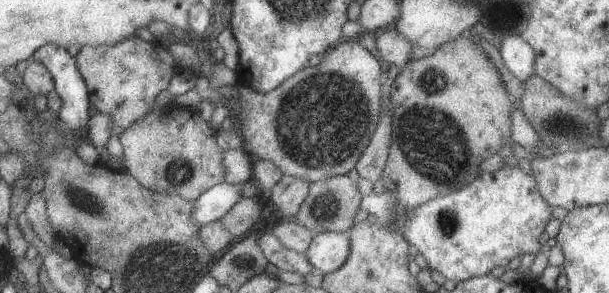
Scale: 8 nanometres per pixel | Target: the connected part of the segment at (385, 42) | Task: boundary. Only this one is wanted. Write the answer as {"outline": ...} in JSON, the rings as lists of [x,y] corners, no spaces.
{"outline":[[[396,28],[382,31],[375,39],[376,50],[380,58],[388,64],[402,68],[411,56],[411,42],[405,39]]]}

